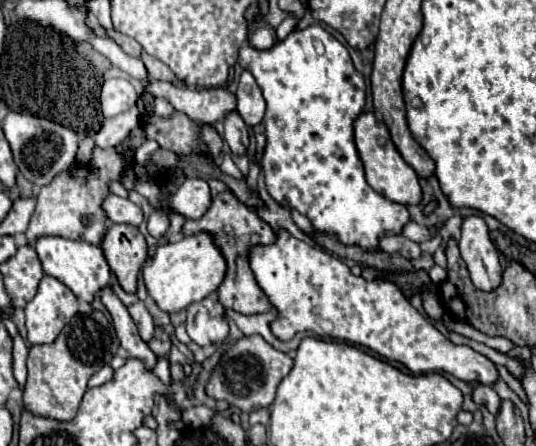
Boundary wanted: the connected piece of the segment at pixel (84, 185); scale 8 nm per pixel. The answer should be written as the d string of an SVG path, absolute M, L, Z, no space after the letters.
M94 146L92 158L86 166L72 166L70 170L60 172L50 184L42 186L38 192L38 204L32 214L30 226L26 230L28 244L38 236L62 236L68 240L88 242L92 246L102 246L106 234L108 216L102 210L104 198L110 194L110 182L122 182L124 172L130 164L126 152L120 152L116 146L100 148Z

